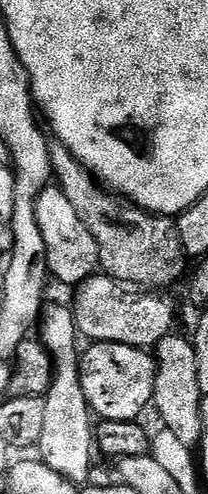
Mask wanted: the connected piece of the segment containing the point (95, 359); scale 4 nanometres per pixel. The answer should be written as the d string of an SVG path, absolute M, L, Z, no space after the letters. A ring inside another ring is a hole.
M91 342L81 356L82 385L84 397L91 412L99 420L108 422L135 422L137 416L148 407L148 375L146 366L151 366L152 355L149 350L120 345L119 343Z

